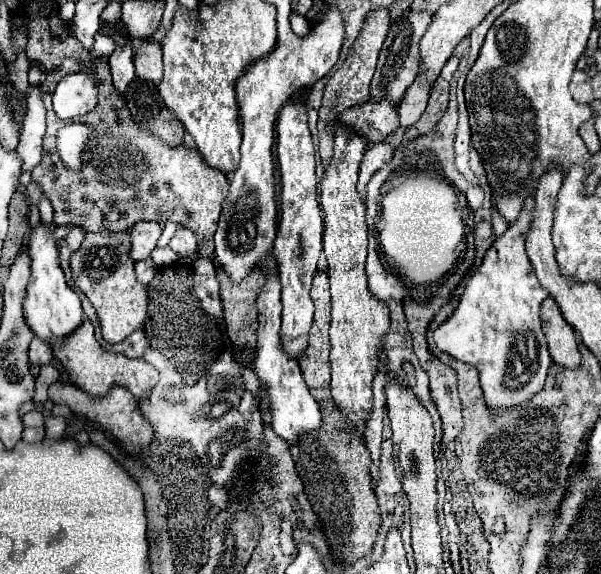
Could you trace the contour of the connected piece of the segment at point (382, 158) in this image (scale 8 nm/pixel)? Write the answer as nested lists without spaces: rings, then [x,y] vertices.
[[[384,139],[378,143],[372,143],[366,149],[362,167],[360,167],[360,179],[358,179],[358,191],[362,193],[362,197],[364,197],[364,189],[366,189],[368,179],[372,177],[372,173],[376,173],[382,165],[386,165],[392,159],[392,153],[394,153],[394,147],[388,145]]]

